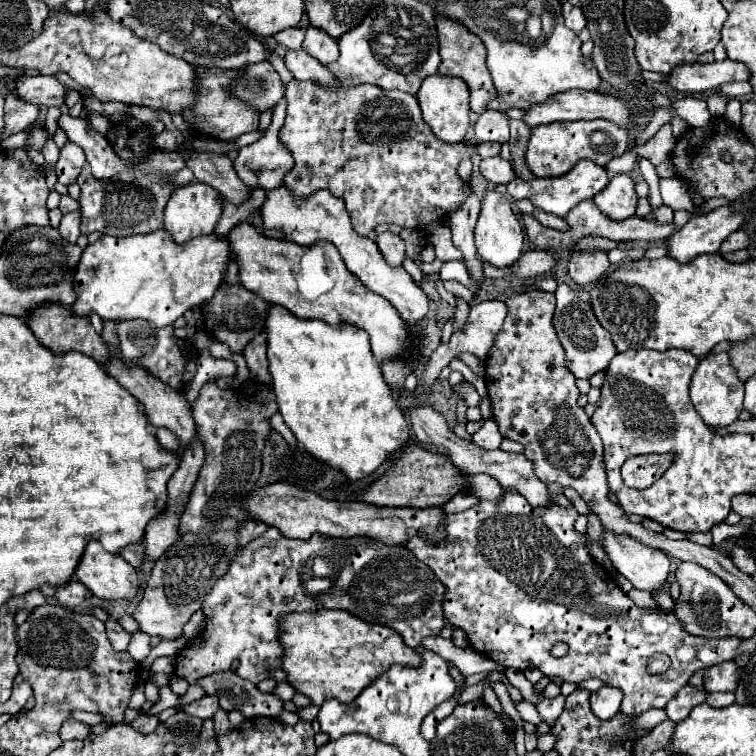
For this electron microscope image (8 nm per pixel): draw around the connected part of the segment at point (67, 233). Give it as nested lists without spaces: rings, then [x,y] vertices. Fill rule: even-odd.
[[[75,211],[75,213],[67,213],[67,215],[63,215],[63,219],[61,219],[59,235],[61,235],[65,241],[75,243],[77,237],[81,235],[79,225],[81,225],[81,213],[79,213],[79,211]]]

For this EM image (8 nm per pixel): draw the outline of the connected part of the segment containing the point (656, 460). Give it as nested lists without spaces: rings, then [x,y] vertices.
[[[649,453],[649,455],[635,455],[629,457],[623,465],[621,465],[621,477],[623,483],[627,487],[635,487],[635,489],[645,489],[651,487],[667,469],[669,465],[675,461],[675,453]]]

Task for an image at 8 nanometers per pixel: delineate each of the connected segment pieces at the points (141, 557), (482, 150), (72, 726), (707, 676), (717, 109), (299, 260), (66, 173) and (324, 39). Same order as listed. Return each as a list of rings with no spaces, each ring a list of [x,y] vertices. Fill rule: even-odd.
[[[131,545],[127,549],[123,549],[123,553],[119,553],[123,559],[127,559],[135,569],[141,567],[141,561],[145,561],[145,553],[143,553],[143,545]]]
[[[481,143],[479,145],[479,159],[485,159],[485,157],[493,157],[493,155],[499,155],[501,153],[501,145],[499,143]]]
[[[65,721],[61,725],[61,739],[67,741],[67,739],[81,739],[81,737],[87,737],[91,733],[89,725],[87,723],[79,723],[79,721]]]
[[[733,661],[719,663],[715,667],[707,667],[703,673],[703,685],[705,691],[735,691],[739,681],[737,667]]]
[[[714,92],[715,94],[711,94],[707,99],[708,110],[712,116],[721,116],[725,113],[726,108],[726,96],[723,94],[718,94],[718,92]]]
[[[245,221],[229,231],[227,241],[239,265],[241,285],[247,291],[257,293],[269,303],[287,307],[301,319],[323,319],[333,327],[357,325],[365,329],[371,337],[371,351],[377,361],[399,357],[399,353],[405,355],[415,349],[407,325],[395,307],[387,299],[363,289],[363,285],[355,281],[355,275],[343,265],[335,245],[329,241],[315,241],[313,247],[301,247],[285,239],[267,237]]]
[[[67,141],[65,147],[61,149],[59,161],[57,161],[57,179],[59,179],[59,183],[63,183],[63,185],[75,183],[83,165],[85,165],[83,149],[79,149],[79,145]]]
[[[309,25],[305,29],[305,39],[303,39],[303,49],[313,55],[317,61],[321,61],[323,65],[329,65],[333,63],[337,57],[339,57],[339,47],[337,47],[337,41],[323,33],[323,29],[319,27],[313,27]]]

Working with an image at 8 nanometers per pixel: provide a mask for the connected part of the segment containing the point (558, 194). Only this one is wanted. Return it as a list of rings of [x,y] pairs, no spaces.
[[[581,159],[567,175],[561,175],[561,177],[555,177],[555,179],[531,179],[531,181],[513,179],[507,185],[507,193],[515,201],[517,199],[529,199],[535,207],[541,207],[547,213],[555,213],[555,215],[563,217],[577,203],[597,195],[607,185],[607,179],[609,179],[609,175],[607,175],[605,167],[601,167],[601,165],[597,165],[589,159]]]

